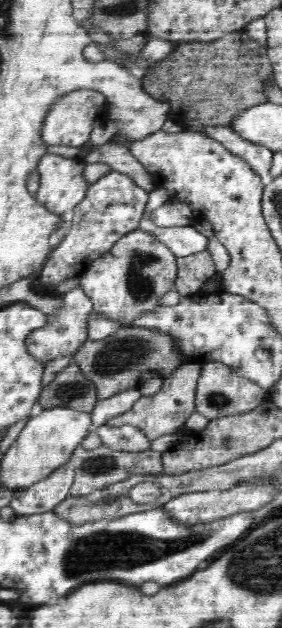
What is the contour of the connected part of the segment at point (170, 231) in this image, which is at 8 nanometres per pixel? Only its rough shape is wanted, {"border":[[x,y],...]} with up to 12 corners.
{"border":[[147,215],[141,230],[177,257],[207,251],[207,237],[191,226],[158,226]]}

